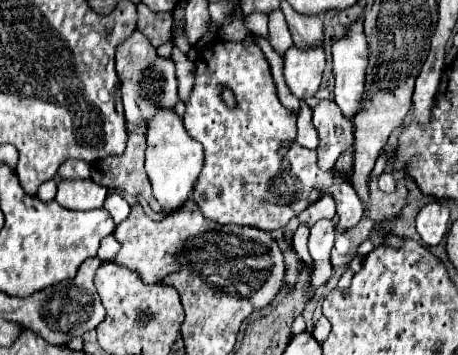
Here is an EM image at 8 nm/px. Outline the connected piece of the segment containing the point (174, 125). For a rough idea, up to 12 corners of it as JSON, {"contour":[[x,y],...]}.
{"contour":[[175,111],[149,119],[145,171],[161,213],[189,201],[203,149]]}

